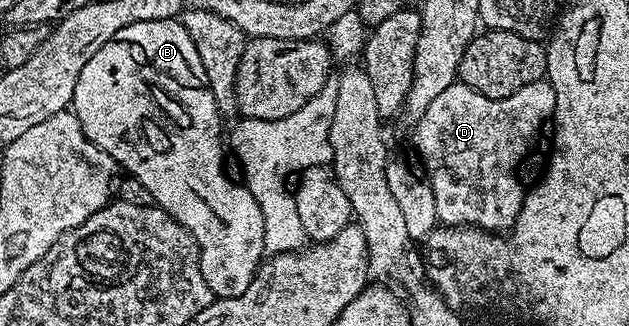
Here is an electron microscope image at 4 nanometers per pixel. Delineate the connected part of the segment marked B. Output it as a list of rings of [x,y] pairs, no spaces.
[[[174,18],[155,22],[135,22],[131,26],[123,26],[123,30],[119,30],[119,34],[115,34],[107,43],[99,46],[99,50],[95,50],[95,54],[91,54],[87,66],[83,66],[83,70],[79,74],[79,82],[75,82],[71,111],[77,115],[77,121],[85,137],[95,146],[99,146],[99,150],[106,152],[112,158],[114,165],[122,164],[126,168],[124,171],[144,186],[150,201],[193,235],[193,241],[197,244],[197,252],[201,255],[203,282],[207,282],[214,297],[219,300],[239,298],[239,294],[243,294],[247,290],[247,286],[251,286],[251,282],[257,276],[263,263],[263,257],[266,255],[263,210],[259,208],[259,202],[249,193],[249,189],[245,187],[244,183],[237,181],[236,184],[225,173],[225,160],[221,157],[223,132],[221,136],[221,128],[217,125],[217,119],[219,119],[217,103],[211,90],[206,86],[205,71],[199,62],[199,50],[195,50],[195,42],[191,42],[191,34],[187,34],[184,23],[180,19]]]

